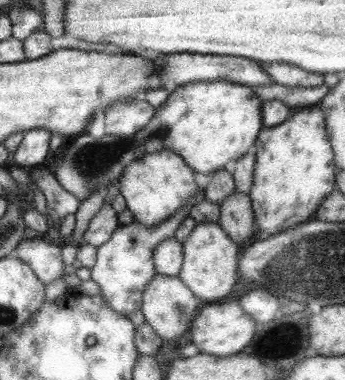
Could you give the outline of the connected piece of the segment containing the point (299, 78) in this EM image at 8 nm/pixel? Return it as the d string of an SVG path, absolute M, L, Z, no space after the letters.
M261 62L262 69L274 83L287 87L312 88L324 85L324 75L288 63Z

